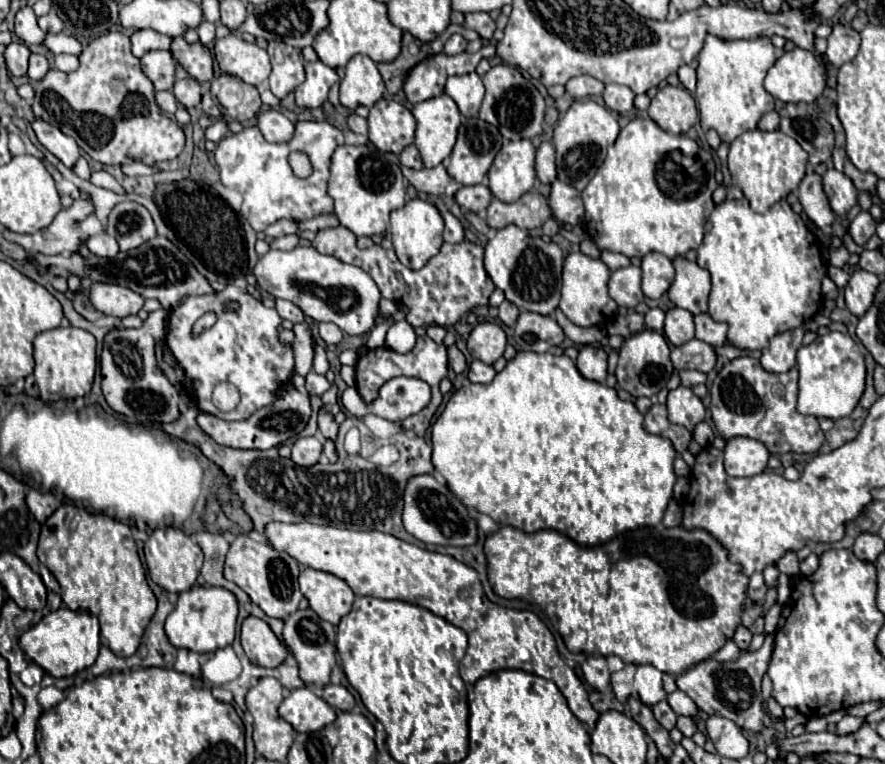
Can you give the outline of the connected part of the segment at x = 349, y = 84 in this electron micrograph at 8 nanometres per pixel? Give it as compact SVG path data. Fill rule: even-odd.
M353 55L345 65L345 77L339 83L339 101L347 109L359 105L373 107L385 95L377 65L367 55Z

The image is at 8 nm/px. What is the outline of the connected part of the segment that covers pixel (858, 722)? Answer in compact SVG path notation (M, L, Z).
M843 715L843 719L837 723L837 733L839 733L839 735L847 735L847 733L857 731L861 725L863 725L863 719L861 719L861 717Z

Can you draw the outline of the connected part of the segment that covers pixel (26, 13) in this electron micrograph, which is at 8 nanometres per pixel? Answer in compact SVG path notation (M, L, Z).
M21 7L15 15L15 35L27 45L41 45L45 33L37 25L37 17L31 7Z

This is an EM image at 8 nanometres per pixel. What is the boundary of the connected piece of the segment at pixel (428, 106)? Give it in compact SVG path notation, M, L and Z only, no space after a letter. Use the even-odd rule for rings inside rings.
M443 93L417 103L413 107L413 117L417 121L415 145L423 157L423 163L425 167L437 167L451 155L455 145L461 123L459 109L455 107L455 101Z

